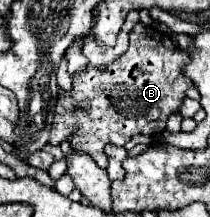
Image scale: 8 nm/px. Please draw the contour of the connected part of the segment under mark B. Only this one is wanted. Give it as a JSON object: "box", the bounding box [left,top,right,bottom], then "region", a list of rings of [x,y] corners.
{"box":[50,22,192,168],"region":[[[138,22],[130,34],[130,48],[106,66],[86,66],[72,76],[72,92],[60,92],[55,106],[55,116],[50,131],[50,144],[60,146],[64,140],[70,142],[80,154],[88,154],[100,168],[108,168],[104,146],[116,144],[124,146],[132,136],[146,134],[154,136],[166,130],[166,120],[170,114],[176,114],[186,90],[192,82],[182,74],[186,54],[174,44],[174,40],[162,34],[158,28]]]}

